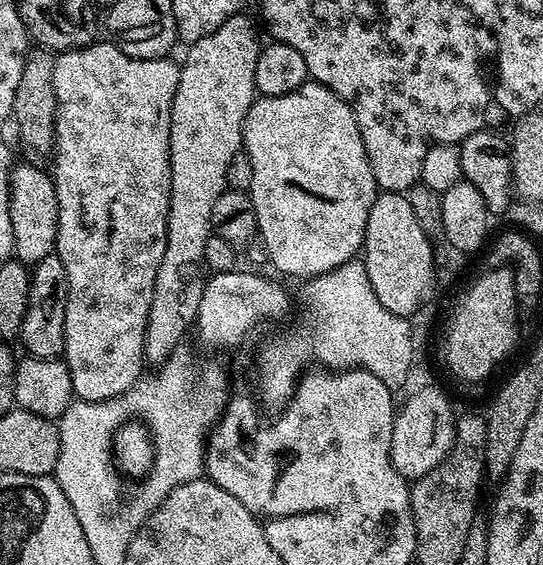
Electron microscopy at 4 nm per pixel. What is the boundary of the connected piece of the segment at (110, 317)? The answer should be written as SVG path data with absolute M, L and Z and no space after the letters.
M103 39L82 47L67 49L56 57L54 63L54 95L56 96L56 143L54 158L56 166L51 166L52 182L58 195L58 235L56 236L55 256L62 259L68 280L66 299L66 323L64 324L64 351L62 360L68 364L72 392L81 401L105 401L122 395L131 385L141 380L144 359L150 299L154 295L154 279L158 275L158 263L162 263L162 251L166 251L166 227L170 207L170 111L174 95L178 91L180 66L172 59L155 57L142 59L126 55L115 43L107 45Z

